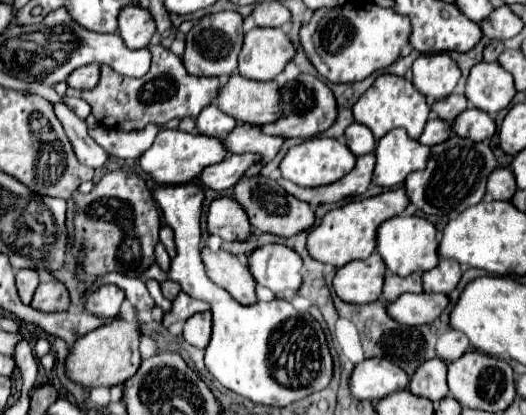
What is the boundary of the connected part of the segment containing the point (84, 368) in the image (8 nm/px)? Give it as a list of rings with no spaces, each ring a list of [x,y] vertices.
[[[113,321],[107,323],[81,339],[73,347],[69,347],[69,355],[65,359],[65,375],[85,387],[115,387],[125,383],[135,375],[139,369],[139,329],[137,323],[125,323],[125,321]]]

